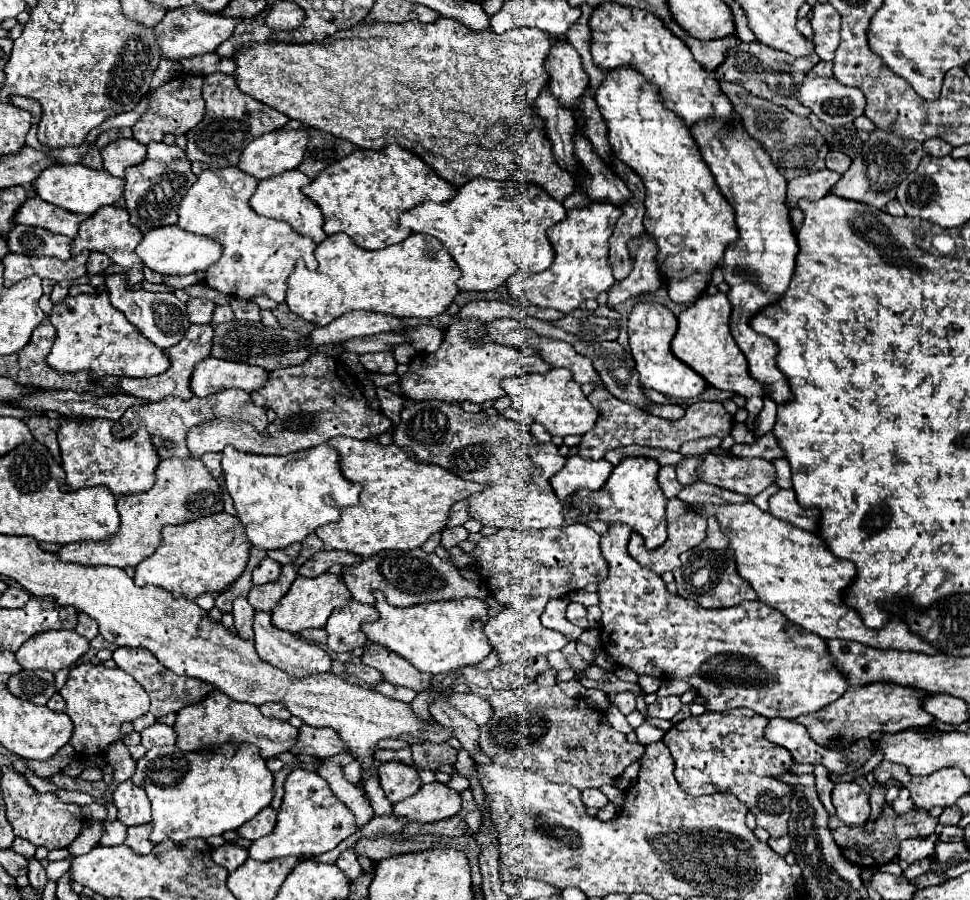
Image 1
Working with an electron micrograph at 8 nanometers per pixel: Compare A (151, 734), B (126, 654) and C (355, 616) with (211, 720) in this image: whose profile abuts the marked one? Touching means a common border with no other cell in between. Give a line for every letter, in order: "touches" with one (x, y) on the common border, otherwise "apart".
A: touches (175, 734)
B: touches (198, 701)
C: apart

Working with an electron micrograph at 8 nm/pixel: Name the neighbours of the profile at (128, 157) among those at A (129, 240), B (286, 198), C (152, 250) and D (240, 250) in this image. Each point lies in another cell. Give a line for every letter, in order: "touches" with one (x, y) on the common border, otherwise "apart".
A: apart
B: apart
C: apart
D: apart

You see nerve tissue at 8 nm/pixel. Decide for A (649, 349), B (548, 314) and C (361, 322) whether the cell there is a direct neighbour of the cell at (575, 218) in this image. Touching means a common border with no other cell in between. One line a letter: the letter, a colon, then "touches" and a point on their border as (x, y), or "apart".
A: apart
B: touches (550, 308)
C: apart

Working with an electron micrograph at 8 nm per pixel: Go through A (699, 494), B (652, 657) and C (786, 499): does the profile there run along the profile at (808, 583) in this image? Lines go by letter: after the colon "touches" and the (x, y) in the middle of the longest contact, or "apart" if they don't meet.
A: touches (720, 504)
B: touches (789, 619)
C: touches (791, 523)

